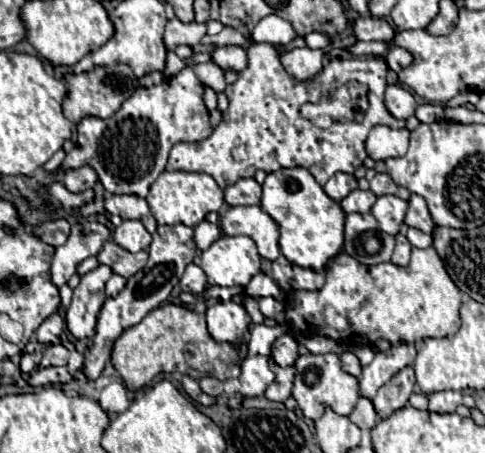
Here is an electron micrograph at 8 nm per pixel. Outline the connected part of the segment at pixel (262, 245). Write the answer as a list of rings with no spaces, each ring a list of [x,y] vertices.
[[[229,207],[221,217],[221,229],[225,235],[251,237],[263,259],[275,261],[281,255],[277,223],[261,207]]]

